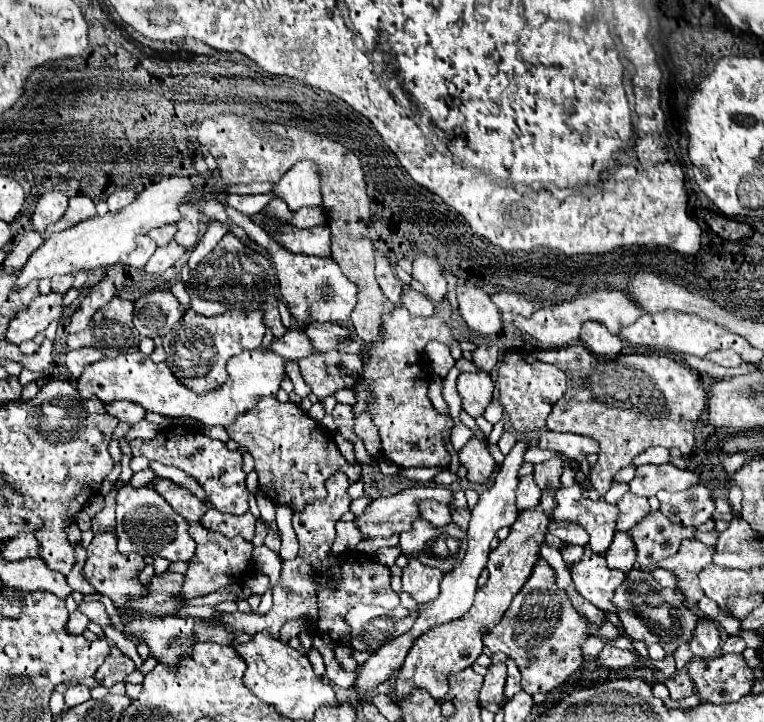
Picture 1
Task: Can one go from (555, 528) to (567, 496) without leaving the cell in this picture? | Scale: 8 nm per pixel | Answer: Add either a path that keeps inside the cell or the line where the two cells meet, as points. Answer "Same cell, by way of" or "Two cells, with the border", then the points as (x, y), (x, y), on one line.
Two cells, with the border (553, 520), (559, 522), (579, 523), (579, 526), (581, 526), (583, 530), (586, 530), (587, 534), (590, 536), (590, 540), (587, 546)

